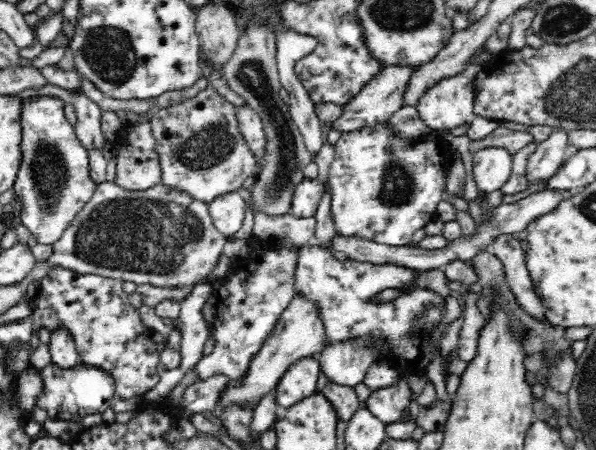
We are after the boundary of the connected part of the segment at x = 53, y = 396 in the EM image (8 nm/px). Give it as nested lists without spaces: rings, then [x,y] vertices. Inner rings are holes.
[[[52,363],[46,365],[42,370],[46,388],[43,395],[40,395],[37,406],[45,409],[49,418],[75,420],[87,414],[102,414],[114,402],[114,383],[106,371],[96,366],[83,363],[71,368],[62,370]]]

